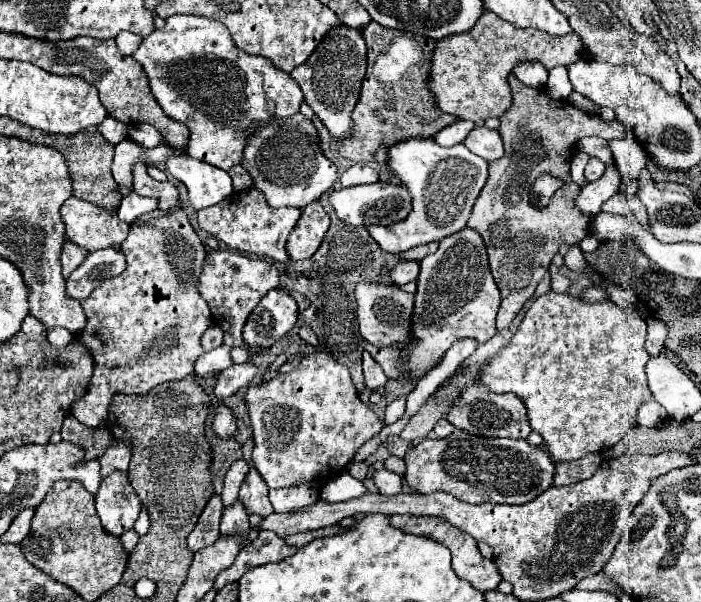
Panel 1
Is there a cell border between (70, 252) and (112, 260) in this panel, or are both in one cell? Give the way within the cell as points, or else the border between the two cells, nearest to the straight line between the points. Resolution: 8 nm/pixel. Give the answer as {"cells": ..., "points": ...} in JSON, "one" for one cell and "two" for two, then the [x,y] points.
{"cells":"two","points":[[66,281],[71,272],[78,268],[83,263],[83,260],[87,258],[90,251]]}

